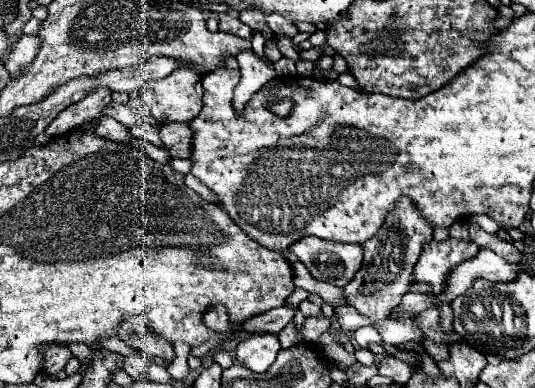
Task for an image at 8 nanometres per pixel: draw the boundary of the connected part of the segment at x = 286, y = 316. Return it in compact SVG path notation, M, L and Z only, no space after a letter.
M276 307L276 309L270 309L268 313L260 313L248 321L244 321L244 325L240 325L240 331L244 333L274 333L278 335L288 323L290 319L294 317L296 309L292 307Z

